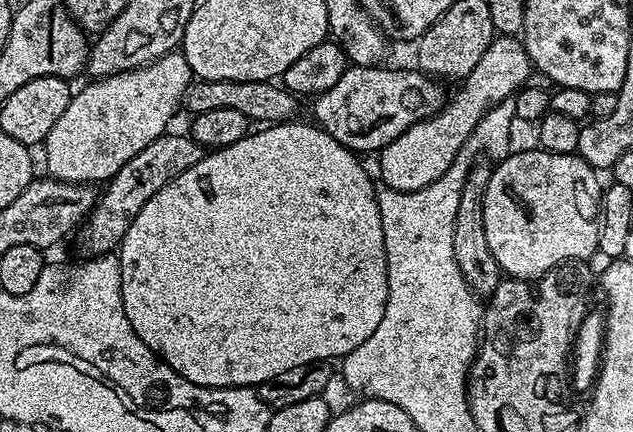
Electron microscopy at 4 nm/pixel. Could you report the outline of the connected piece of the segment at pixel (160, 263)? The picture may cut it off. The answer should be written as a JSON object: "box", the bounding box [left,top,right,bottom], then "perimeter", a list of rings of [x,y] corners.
{"box":[118,122,388,388],"perimeter":[[[300,122],[264,125],[253,130],[246,137],[242,137],[242,141],[234,141],[234,145],[209,150],[204,159],[198,161],[198,165],[190,165],[190,169],[178,173],[178,177],[174,177],[169,183],[162,185],[162,189],[158,189],[158,193],[154,193],[154,197],[150,197],[150,201],[146,201],[146,205],[142,205],[138,217],[134,217],[130,229],[126,229],[126,237],[120,242],[118,254],[120,257],[120,272],[122,273],[122,305],[134,333],[138,333],[138,337],[154,352],[156,358],[162,360],[170,369],[177,371],[183,379],[199,387],[255,388],[262,381],[270,381],[270,377],[278,377],[278,373],[286,373],[286,369],[294,369],[294,365],[323,363],[333,361],[332,359],[336,359],[336,361],[343,360],[345,355],[350,354],[354,349],[358,349],[358,345],[362,345],[362,341],[366,341],[366,337],[370,337],[370,333],[374,333],[374,329],[378,329],[378,325],[386,313],[388,266],[386,265],[386,245],[382,237],[382,217],[376,200],[377,184],[372,183],[367,169],[356,160],[359,159],[357,152],[344,147],[338,141],[334,141],[334,137],[330,137],[330,133],[326,133],[321,127],[315,126],[311,122],[308,122],[309,124]]]}

